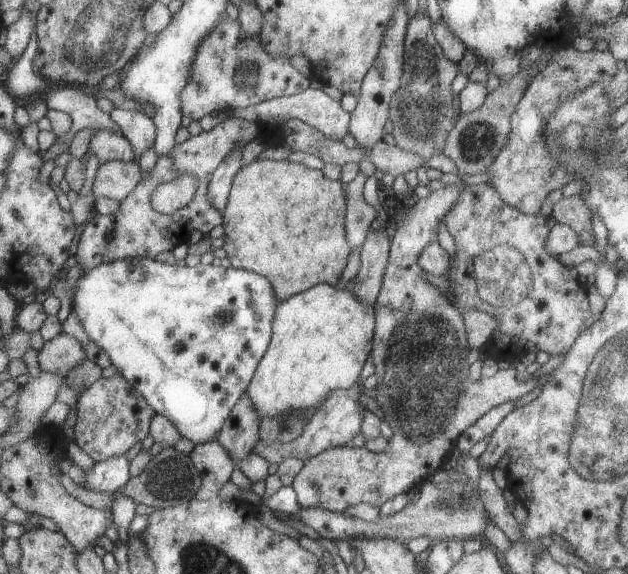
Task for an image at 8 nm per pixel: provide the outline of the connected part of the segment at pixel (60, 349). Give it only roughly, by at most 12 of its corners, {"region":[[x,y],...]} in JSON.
{"region":[[63,334],[39,352],[45,373],[67,377],[87,359],[81,343]]}

